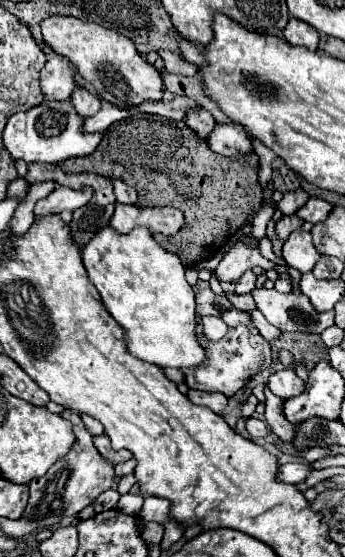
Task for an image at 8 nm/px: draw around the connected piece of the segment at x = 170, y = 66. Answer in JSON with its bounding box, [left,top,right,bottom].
[158,50,198,76]

